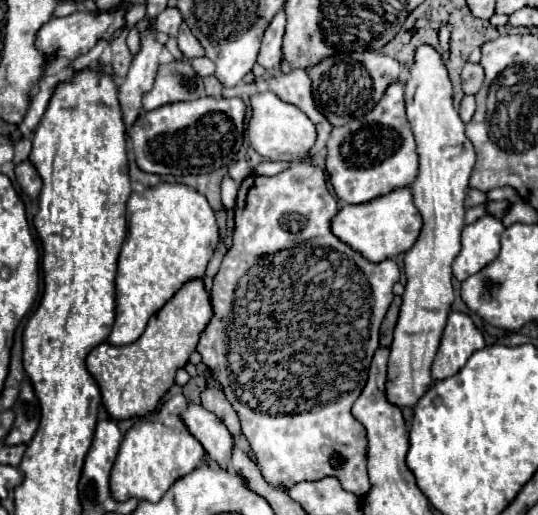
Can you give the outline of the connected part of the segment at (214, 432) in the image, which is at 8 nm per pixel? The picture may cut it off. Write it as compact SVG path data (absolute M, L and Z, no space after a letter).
M188 402L188 408L180 414L180 420L186 424L188 432L202 444L206 454L222 468L228 468L234 440L224 424L220 424L220 418L208 412L204 406Z

